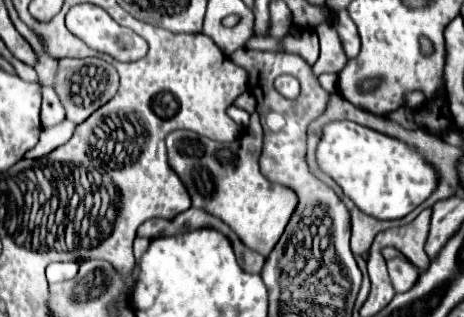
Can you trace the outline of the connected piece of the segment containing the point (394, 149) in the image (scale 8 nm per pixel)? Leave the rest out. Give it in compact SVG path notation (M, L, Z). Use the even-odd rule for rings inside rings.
M348 120L330 122L324 128L316 158L318 166L342 186L344 194L364 214L380 220L404 218L422 204L438 184L438 172L414 148Z

